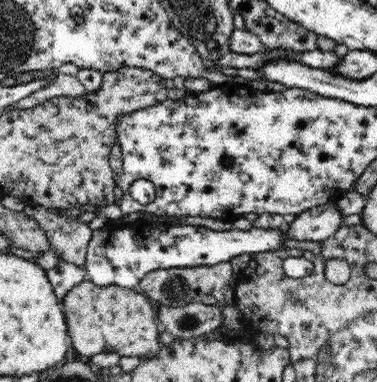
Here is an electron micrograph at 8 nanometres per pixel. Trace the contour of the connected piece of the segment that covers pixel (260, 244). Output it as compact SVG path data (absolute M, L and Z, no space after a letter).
M138 219L135 222L108 221L102 227L92 230L92 238L88 242L88 252L85 258L86 278L99 287L122 287L137 290L140 281L149 273L158 269L169 268L192 268L214 266L221 262L228 262L235 256L241 254L253 255L256 253L277 251L286 237L280 229L251 228L247 231L236 230L212 230L204 226L193 226L189 224L160 223L154 219Z

